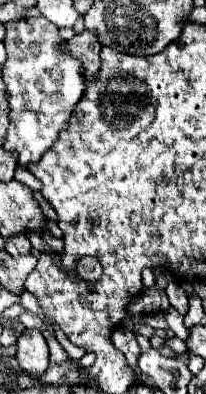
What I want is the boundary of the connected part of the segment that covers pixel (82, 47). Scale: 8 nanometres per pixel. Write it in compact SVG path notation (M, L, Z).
M84 29L80 35L76 35L74 39L68 41L68 49L72 51L72 55L84 59L84 75L86 75L86 83L92 83L94 75L100 69L100 41L98 35L90 29Z

